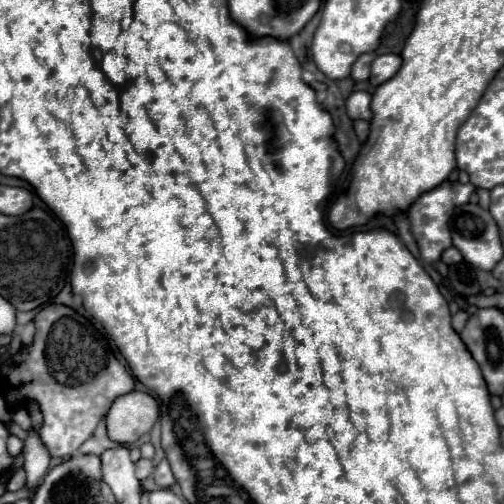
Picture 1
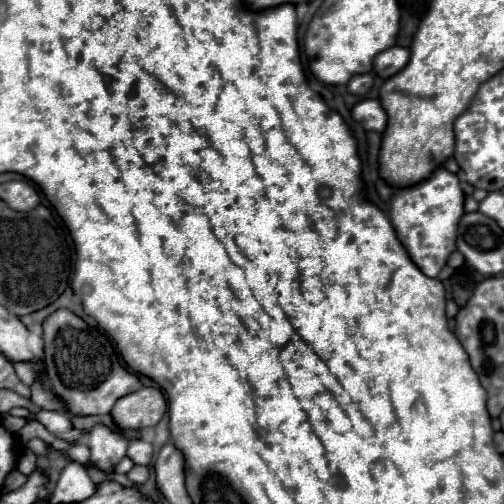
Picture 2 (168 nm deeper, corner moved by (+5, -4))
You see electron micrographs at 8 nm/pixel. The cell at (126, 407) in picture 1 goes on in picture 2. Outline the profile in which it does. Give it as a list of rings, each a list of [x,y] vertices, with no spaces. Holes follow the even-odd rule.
[[[142,387],[116,401],[110,415],[120,429],[148,429],[154,427],[166,411],[166,399],[156,387]]]

